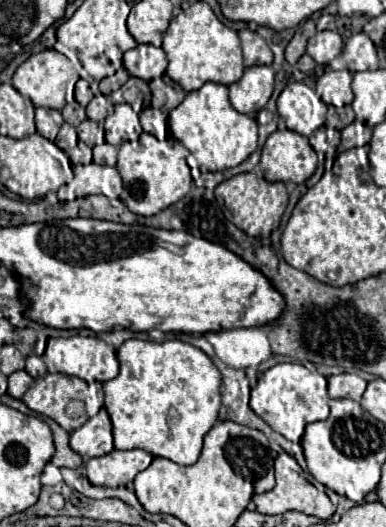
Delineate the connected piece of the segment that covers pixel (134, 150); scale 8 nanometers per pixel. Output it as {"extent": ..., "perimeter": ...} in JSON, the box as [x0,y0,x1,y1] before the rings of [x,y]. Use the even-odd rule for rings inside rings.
{"extent":[118,132,192,216],"perimeter":[[[144,132],[136,142],[124,142],[118,152],[118,172],[124,180],[120,200],[130,212],[140,216],[154,216],[160,210],[176,204],[192,186],[190,168],[186,164],[188,150],[178,140],[168,137],[164,141]]]}

